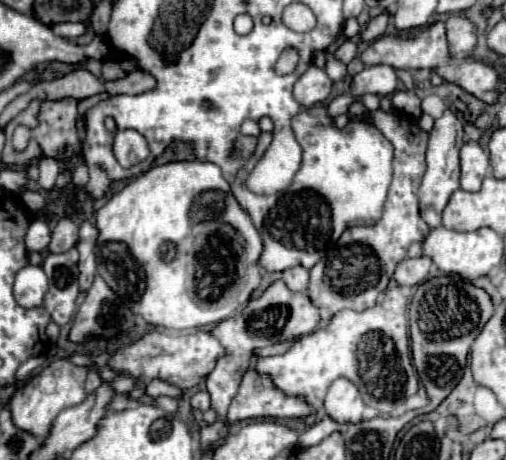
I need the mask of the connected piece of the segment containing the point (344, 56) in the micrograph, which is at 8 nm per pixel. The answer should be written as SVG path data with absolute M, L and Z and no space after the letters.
M346 41L340 49L338 49L338 59L342 61L342 63L350 63L354 57L356 57L356 53L358 53L358 47L356 47L356 43L354 41Z

